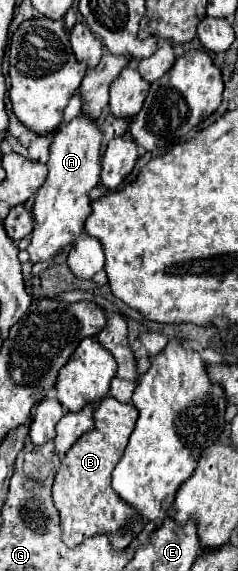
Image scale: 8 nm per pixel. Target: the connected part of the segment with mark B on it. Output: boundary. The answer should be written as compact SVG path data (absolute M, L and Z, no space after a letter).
M104 397L94 409L94 429L84 433L62 457L62 465L54 479L52 497L60 511L62 537L68 547L80 545L94 535L108 535L114 549L126 549L144 527L144 519L126 505L110 487L110 475L120 461L124 447L132 435L138 413L134 405L124 405L114 397Z

